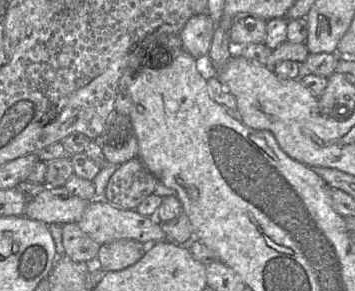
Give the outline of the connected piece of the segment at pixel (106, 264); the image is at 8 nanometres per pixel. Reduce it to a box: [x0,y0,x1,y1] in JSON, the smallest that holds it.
[95,240,146,272]

